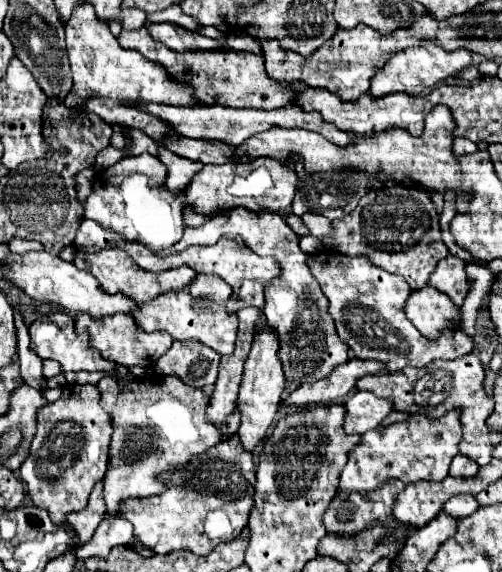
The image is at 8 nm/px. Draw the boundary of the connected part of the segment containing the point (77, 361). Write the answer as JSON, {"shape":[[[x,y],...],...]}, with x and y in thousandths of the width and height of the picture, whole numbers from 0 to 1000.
{"shape":[[[106,545],[106,549],[90,549],[82,556],[74,556],[62,570],[58,570],[58,584],[62,584],[62,608],[78,626],[102,626],[114,629],[125,643],[125,650],[189,650],[189,647],[205,647],[213,657],[229,657],[241,671],[257,671],[265,668],[261,657],[233,657],[225,650],[229,636],[205,629],[193,612],[185,612],[177,605],[177,594],[169,591],[169,584],[153,584],[149,580],[149,563],[137,549],[129,545]]]}

